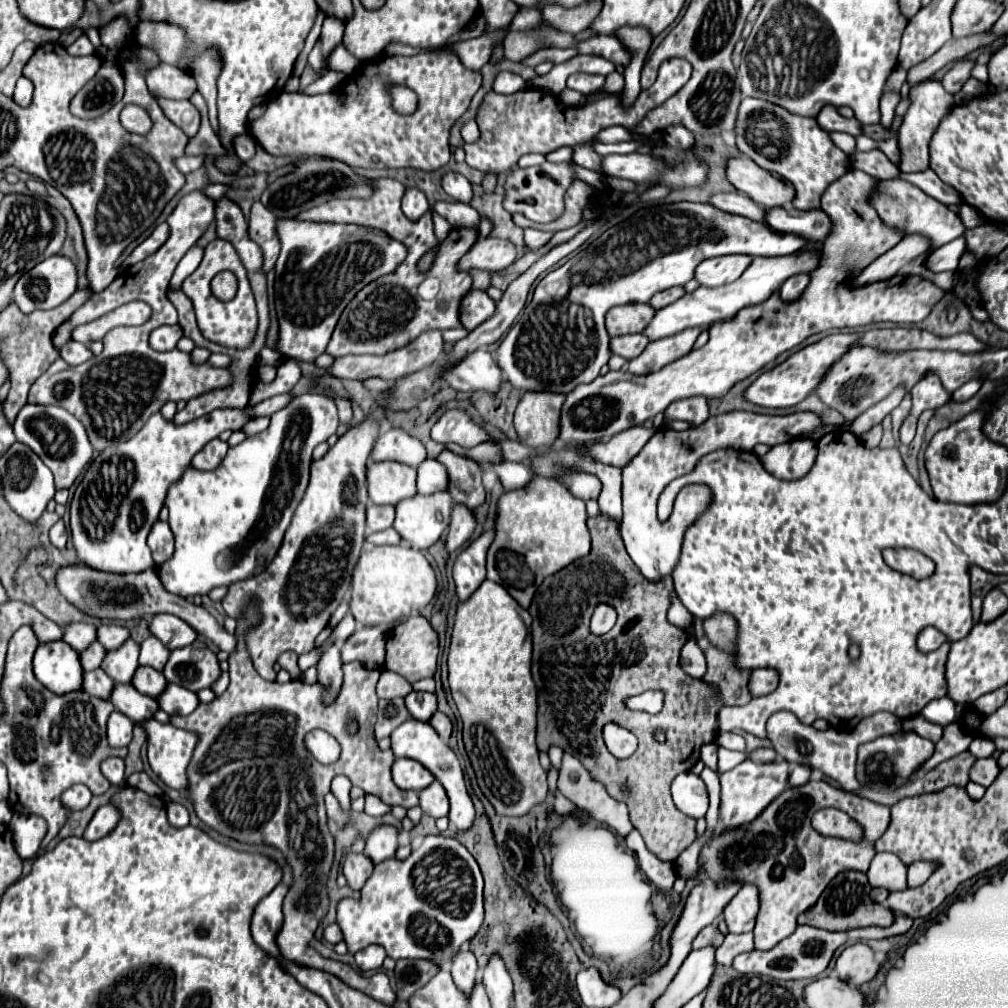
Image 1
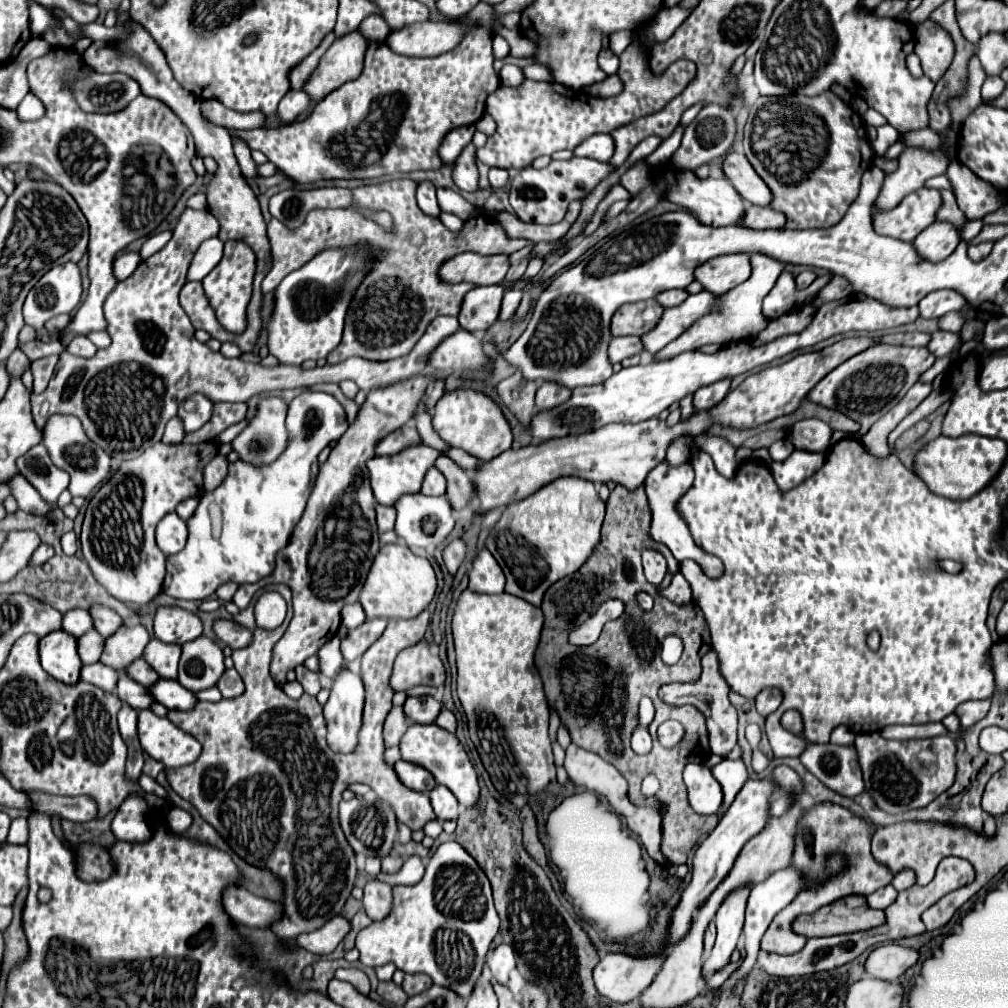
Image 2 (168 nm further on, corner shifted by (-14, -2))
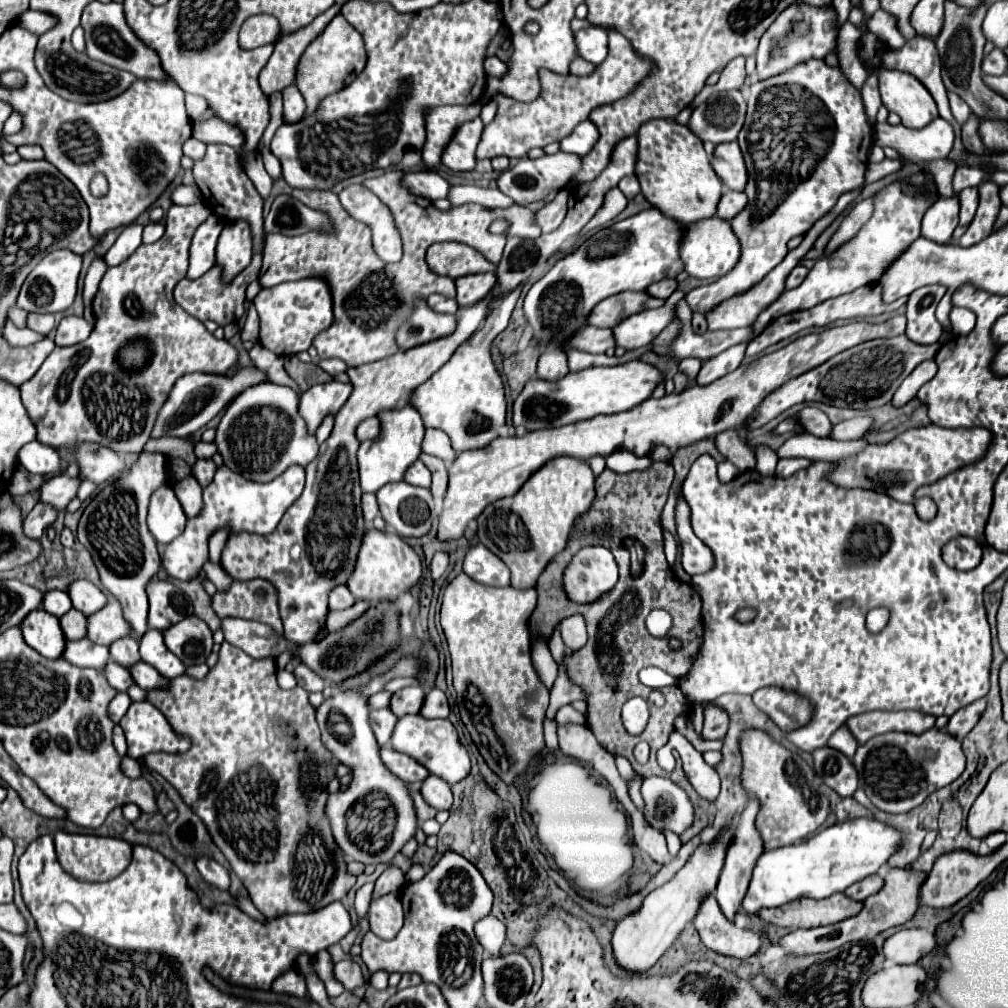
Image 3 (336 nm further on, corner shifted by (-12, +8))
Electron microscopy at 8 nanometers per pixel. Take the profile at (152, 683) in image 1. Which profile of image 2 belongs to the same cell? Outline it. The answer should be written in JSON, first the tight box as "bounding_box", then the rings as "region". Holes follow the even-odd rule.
{"bounding_box":[125,657,159,687],"region":[[[141,657],[135,659],[131,665],[127,665],[125,673],[127,673],[133,681],[141,683],[143,687],[149,687],[149,685],[153,685],[153,683],[159,679],[159,675],[157,675],[157,673],[147,665],[147,661],[143,661]]]}

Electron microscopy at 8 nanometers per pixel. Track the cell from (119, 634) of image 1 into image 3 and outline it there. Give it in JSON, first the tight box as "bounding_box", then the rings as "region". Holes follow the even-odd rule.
{"bounding_box":[67,581,107,617],"region":[[[75,581],[75,583],[71,583],[67,593],[69,593],[75,609],[85,613],[87,617],[97,613],[97,609],[105,607],[105,603],[107,603],[105,593],[97,585],[93,585],[89,581]]]}

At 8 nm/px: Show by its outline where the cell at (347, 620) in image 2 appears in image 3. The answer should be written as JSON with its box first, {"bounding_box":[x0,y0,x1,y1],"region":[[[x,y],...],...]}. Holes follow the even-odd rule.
{"bounding_box":[329,585,355,611],"region":[[[341,585],[341,587],[335,587],[331,593],[329,593],[329,609],[331,611],[341,611],[341,609],[347,609],[355,603],[355,597],[351,595],[351,591]]]}

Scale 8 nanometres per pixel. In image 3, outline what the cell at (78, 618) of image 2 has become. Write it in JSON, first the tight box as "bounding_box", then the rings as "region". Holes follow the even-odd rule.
{"bounding_box":[43,591,73,617],"region":[[[49,591],[49,593],[45,593],[43,609],[55,617],[61,617],[61,615],[65,615],[65,611],[71,611],[73,605],[65,591]]]}

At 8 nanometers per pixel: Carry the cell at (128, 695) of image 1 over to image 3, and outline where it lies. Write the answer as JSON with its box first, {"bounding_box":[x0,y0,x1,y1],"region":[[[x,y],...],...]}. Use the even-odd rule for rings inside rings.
{"bounding_box":[105,661,133,691],"region":[[[109,661],[109,665],[105,667],[105,677],[109,685],[115,687],[117,691],[127,691],[133,685],[133,677],[129,675],[129,669],[117,665],[115,661]]]}

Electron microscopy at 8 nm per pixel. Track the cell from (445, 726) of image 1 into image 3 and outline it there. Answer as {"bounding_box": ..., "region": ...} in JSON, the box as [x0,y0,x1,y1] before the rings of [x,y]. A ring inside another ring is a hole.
{"bounding_box":[421,689,449,719],"region":[[[431,689],[425,697],[425,703],[421,707],[421,715],[427,719],[445,719],[449,717],[449,703],[441,689]]]}

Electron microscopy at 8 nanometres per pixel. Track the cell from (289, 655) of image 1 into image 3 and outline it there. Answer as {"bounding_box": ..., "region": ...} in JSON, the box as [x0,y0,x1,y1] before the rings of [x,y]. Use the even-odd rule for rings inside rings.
{"bounding_box":[293,663,323,693],"region":[[[299,663],[299,665],[295,667],[293,675],[297,677],[297,683],[299,683],[301,687],[305,687],[307,691],[311,691],[311,693],[313,693],[313,691],[323,691],[323,679],[317,677],[317,673],[311,671],[309,667],[305,667],[303,663]]]}

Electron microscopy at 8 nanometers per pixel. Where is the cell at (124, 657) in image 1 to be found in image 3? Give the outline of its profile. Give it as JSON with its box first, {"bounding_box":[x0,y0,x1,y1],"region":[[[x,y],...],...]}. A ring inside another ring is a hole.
{"bounding_box":[87,595,133,647],"region":[[[109,595],[107,605],[101,611],[97,611],[97,615],[89,617],[87,637],[97,645],[109,647],[109,643],[123,639],[125,635],[133,635],[133,629],[129,627],[129,621],[125,621],[125,615],[117,599]]]}

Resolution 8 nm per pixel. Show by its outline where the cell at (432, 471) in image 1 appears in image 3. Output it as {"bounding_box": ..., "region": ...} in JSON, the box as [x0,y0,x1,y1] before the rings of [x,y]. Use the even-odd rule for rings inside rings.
{"bounding_box":[405,459,431,487],"region":[[[417,459],[417,463],[413,463],[409,467],[409,471],[405,473],[405,481],[411,483],[411,485],[419,485],[419,487],[429,487],[431,483],[431,475],[429,475],[429,469]]]}

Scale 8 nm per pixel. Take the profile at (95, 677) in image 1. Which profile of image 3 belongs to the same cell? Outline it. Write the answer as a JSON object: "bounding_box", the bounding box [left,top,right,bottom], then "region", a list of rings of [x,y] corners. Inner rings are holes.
{"bounding_box":[63,639,111,671],"region":[[[81,639],[81,641],[67,641],[63,657],[77,667],[91,667],[101,671],[105,669],[111,655],[107,647],[89,643],[89,639]]]}

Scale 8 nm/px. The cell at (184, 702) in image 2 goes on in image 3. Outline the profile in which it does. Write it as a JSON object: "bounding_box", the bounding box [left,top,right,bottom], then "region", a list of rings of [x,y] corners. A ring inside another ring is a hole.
{"bounding_box":[129,661,171,691],"region":[[[139,661],[129,671],[131,671],[135,683],[141,689],[145,689],[145,691],[151,691],[153,687],[169,687],[169,683],[171,683],[169,679],[165,679],[163,675],[159,675],[155,667],[149,667],[145,661]]]}

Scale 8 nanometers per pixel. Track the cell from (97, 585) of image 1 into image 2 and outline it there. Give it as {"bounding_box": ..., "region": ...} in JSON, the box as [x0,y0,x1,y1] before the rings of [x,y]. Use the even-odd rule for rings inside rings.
{"bounding_box":[213,619,253,649],"region":[[[227,619],[215,621],[213,629],[215,629],[215,635],[217,635],[223,643],[227,643],[231,649],[243,649],[243,647],[247,647],[247,645],[253,641],[253,631],[237,625],[237,623],[231,621],[231,619],[229,619],[229,621],[227,621]]]}

